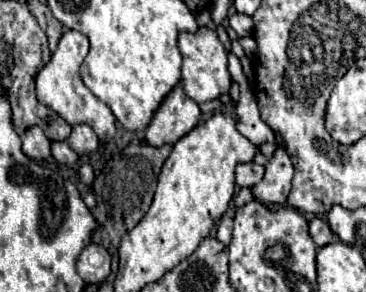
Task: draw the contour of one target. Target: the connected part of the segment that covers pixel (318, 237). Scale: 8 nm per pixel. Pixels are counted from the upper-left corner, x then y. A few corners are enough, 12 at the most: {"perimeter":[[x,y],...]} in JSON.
{"perimeter":[[310,219],[310,237],[318,247],[334,239],[328,223]]}

